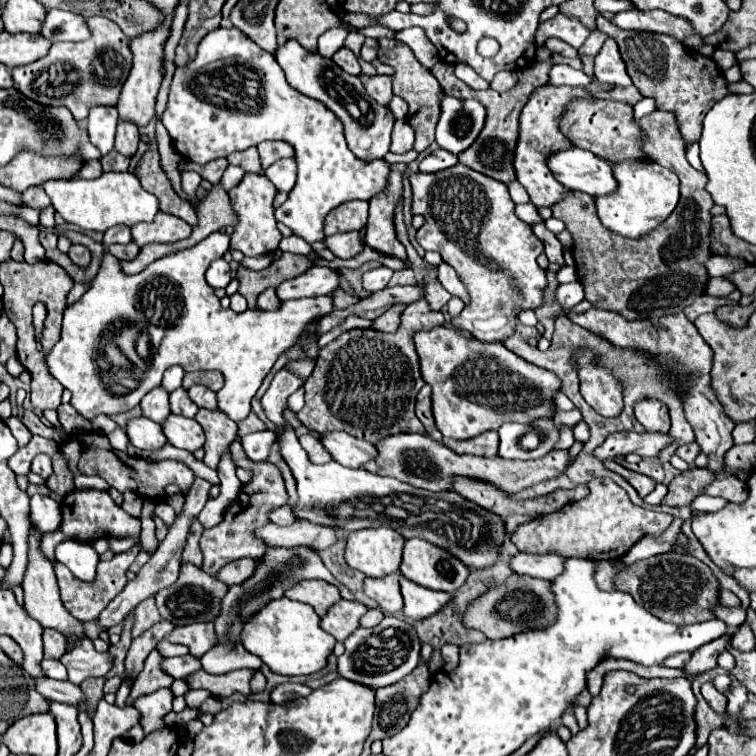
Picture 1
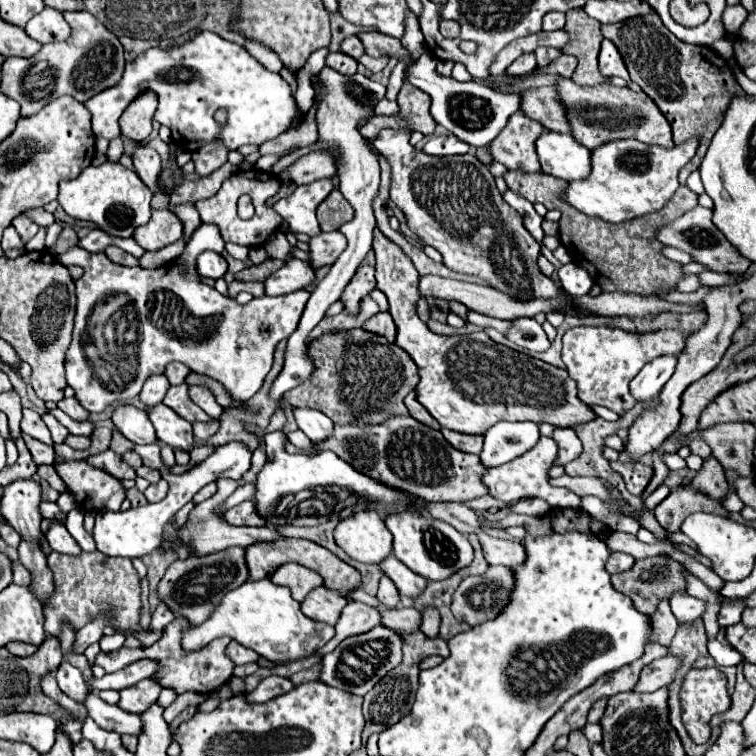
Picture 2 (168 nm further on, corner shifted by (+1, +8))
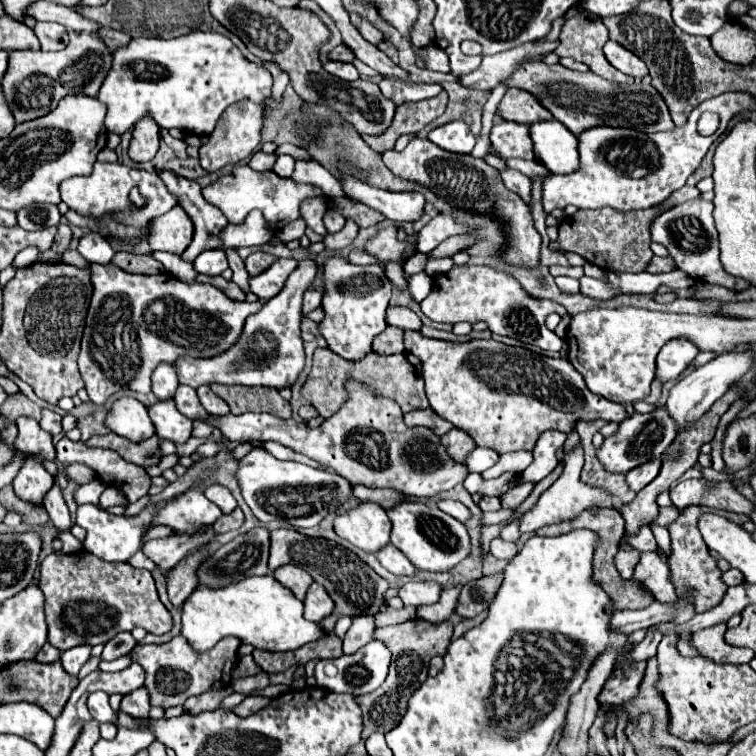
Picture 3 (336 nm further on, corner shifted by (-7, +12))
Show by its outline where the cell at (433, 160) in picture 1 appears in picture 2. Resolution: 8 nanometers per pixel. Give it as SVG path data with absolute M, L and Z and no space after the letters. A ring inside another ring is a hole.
M433 136L425 146L423 152L433 156L449 156L449 154L467 154L471 150L469 144L457 140L457 136Z

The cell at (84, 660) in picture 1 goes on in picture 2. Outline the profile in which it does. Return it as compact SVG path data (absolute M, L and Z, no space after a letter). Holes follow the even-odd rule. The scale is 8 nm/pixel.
M177 618L175 622L171 622L165 632L163 638L159 642L155 642L149 648L119 648L115 652L99 652L95 664L99 664L101 668L105 668L105 672L117 672L129 664L133 664L135 660L155 660L159 664L159 672L153 674L153 680L157 680L161 684L161 688L173 688L175 694L183 694L183 692L197 692L197 694L211 694L217 692L223 684L229 682L229 678L233 676L233 662L227 658L225 648L231 642L227 636L225 638L217 638L211 644L207 644L201 652L185 652L181 648L181 632L187 628L185 618Z

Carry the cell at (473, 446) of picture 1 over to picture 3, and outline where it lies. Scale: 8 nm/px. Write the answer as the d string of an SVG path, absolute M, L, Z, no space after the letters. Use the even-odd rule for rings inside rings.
M451 428L447 434L443 434L441 442L449 448L449 454L457 460L463 462L467 460L467 456L477 448L475 440L461 428Z

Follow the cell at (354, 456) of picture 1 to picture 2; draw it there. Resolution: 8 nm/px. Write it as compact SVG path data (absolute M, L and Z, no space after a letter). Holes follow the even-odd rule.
M295 408L295 422L311 442L325 440L333 432L333 422L323 412L311 408Z

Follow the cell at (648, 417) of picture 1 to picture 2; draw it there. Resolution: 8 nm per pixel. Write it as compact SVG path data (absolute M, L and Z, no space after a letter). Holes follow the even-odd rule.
M657 356L655 360L647 362L641 372L631 380L631 394L637 400L651 400L659 396L665 382L673 376L677 366L675 356Z

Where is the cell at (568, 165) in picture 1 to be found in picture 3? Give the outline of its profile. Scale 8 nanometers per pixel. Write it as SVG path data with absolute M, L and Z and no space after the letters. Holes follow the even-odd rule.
M559 120L531 124L535 156L553 174L571 174L579 168L579 140Z

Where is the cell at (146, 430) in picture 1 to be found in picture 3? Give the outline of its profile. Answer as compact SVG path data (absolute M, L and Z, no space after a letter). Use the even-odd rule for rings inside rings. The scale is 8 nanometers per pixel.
M119 398L107 414L107 426L133 442L155 436L155 426L149 418L149 410L135 398Z

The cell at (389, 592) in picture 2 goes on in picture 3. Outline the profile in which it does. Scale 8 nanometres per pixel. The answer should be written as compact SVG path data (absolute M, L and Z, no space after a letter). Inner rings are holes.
M407 582L399 588L399 598L405 606L423 606L439 600L441 586L435 582Z

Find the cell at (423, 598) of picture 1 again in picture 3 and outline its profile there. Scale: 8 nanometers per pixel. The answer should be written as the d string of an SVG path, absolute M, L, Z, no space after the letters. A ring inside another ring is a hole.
M387 544L381 552L377 552L379 562L397 576L415 576L417 568L409 562L409 558L405 554L401 554L401 550L397 550L393 544Z

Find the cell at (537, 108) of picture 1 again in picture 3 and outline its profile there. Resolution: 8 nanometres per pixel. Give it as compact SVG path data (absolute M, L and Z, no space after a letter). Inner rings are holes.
M497 120L497 122L499 124L495 124L491 130L491 144L495 152L505 160L509 158L535 160L529 126L509 120Z

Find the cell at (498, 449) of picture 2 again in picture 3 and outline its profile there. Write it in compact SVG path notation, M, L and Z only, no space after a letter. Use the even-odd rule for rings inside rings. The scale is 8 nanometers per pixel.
M477 447L465 460L469 472L485 472L499 460L499 454L491 448Z

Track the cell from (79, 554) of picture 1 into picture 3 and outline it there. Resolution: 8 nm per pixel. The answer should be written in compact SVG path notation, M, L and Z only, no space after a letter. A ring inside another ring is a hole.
M53 486L49 490L49 494L43 500L43 506L45 506L51 522L55 524L55 528L59 528L59 530L71 530L71 526L73 526L71 514L69 514L65 502L63 502L63 496L61 496L59 486Z

